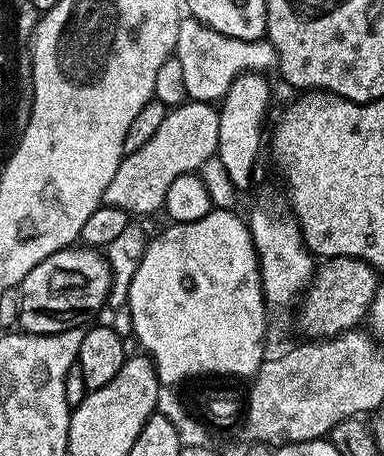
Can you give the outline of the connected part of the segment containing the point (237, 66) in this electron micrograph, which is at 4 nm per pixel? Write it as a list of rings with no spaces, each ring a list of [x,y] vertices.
[[[191,18],[181,19],[178,26],[178,42],[174,57],[182,66],[185,94],[188,100],[219,102],[223,100],[226,90],[242,74],[247,72],[267,73],[267,68],[277,67],[276,51],[267,39],[239,40],[226,34],[218,34],[218,30],[210,30],[202,22]]]

